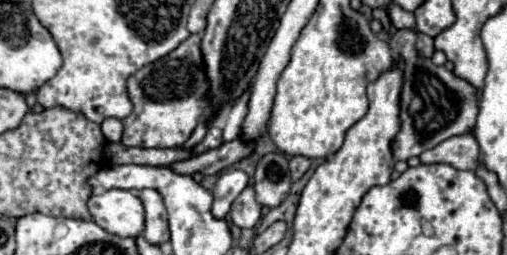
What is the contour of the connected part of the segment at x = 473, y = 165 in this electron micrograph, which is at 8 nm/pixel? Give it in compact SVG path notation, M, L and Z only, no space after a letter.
M473 135L451 137L419 155L421 163L447 163L455 169L471 169L471 171L477 169L479 157L481 155Z

